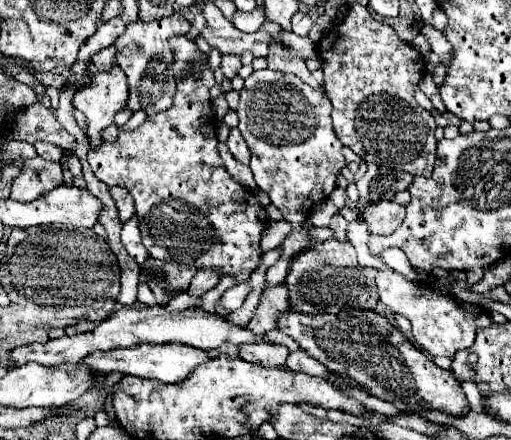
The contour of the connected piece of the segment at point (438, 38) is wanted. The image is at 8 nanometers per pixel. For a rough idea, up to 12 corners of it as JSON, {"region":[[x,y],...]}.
{"region":[[429,24],[421,34],[429,40],[431,50],[449,66],[453,46],[445,34]]}

